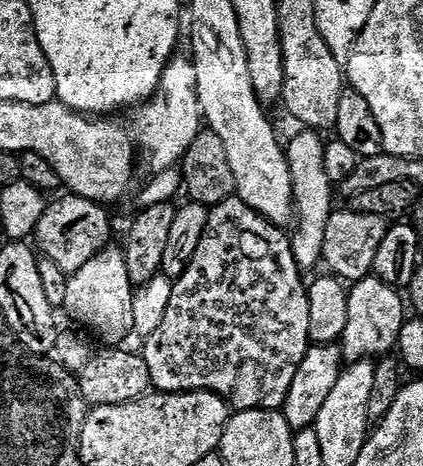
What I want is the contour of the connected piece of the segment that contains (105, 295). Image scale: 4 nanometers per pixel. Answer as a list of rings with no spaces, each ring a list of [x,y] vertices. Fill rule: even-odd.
[[[107,246],[97,252],[76,274],[68,279],[68,298],[66,299],[65,315],[68,314],[74,320],[79,320],[90,332],[95,332],[106,346],[121,346],[128,332],[133,328],[133,298],[135,287],[128,278],[128,266],[122,257],[122,248]]]

